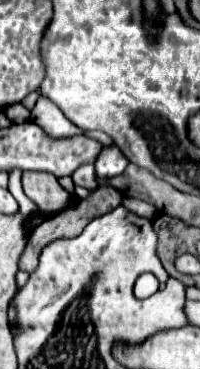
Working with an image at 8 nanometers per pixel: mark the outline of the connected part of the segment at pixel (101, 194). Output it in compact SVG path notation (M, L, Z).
M100 185L88 199L82 199L82 201L78 201L76 205L72 205L72 209L64 209L64 211L60 211L60 213L48 217L48 219L46 219L44 223L40 223L40 225L32 231L32 235L28 237L28 245L26 245L26 249L24 249L22 257L20 257L20 269L32 273L32 271L36 269L36 265L38 265L38 255L40 255L40 251L42 251L44 245L48 245L48 243L54 241L54 239L62 239L62 237L68 237L68 239L70 239L70 237L80 235L82 229L84 229L90 221L94 221L96 217L100 217L100 215L112 211L114 207L118 207L120 201L122 201L122 193L120 193L120 191L116 191L114 187Z

